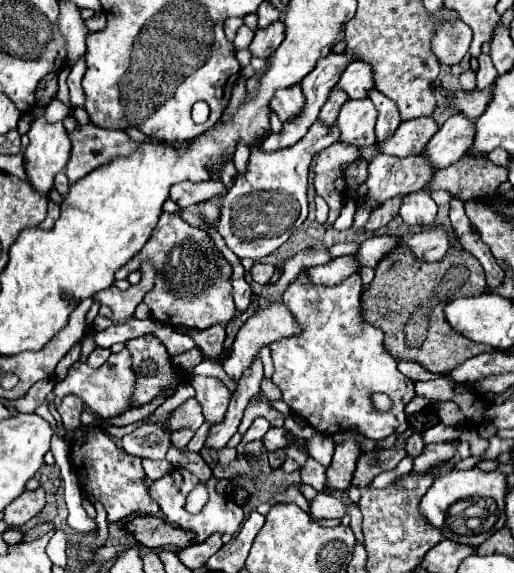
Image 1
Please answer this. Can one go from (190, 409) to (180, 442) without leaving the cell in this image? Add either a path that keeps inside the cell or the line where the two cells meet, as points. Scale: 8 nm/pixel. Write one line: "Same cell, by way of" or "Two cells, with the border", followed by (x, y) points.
Two cells, with the border (170, 433), (182, 429), (189, 429), (192, 430), (194, 433)

